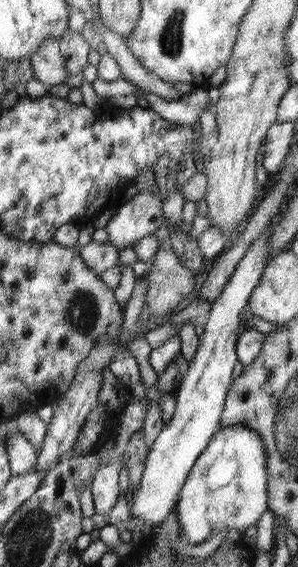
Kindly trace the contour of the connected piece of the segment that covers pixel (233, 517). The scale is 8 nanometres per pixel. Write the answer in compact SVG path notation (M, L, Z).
M248 424L220 427L206 451L199 457L195 468L191 470L176 506L179 515L177 519L181 524L180 530L183 531L182 539L186 538L190 544L202 544L209 536L222 530L228 531L230 528L246 530L256 525L260 517L269 509L268 485L266 448L262 436Z

